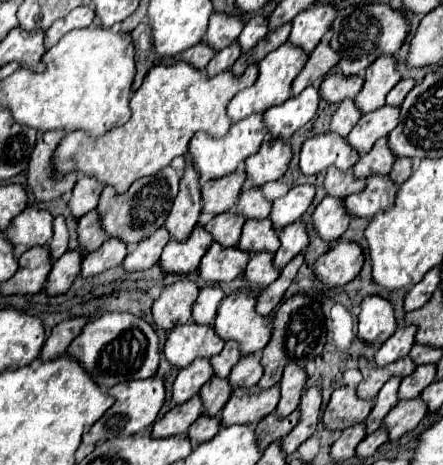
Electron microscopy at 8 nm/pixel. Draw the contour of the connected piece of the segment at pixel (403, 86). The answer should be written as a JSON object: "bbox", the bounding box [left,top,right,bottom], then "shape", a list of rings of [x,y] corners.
{"bbox":[386,78,416,106],"shape":[[[410,78],[400,80],[400,82],[398,82],[390,92],[388,92],[388,96],[386,96],[386,104],[388,104],[388,106],[400,106],[400,104],[404,102],[406,94],[412,90],[414,84],[416,84],[416,82],[410,80]]]}

